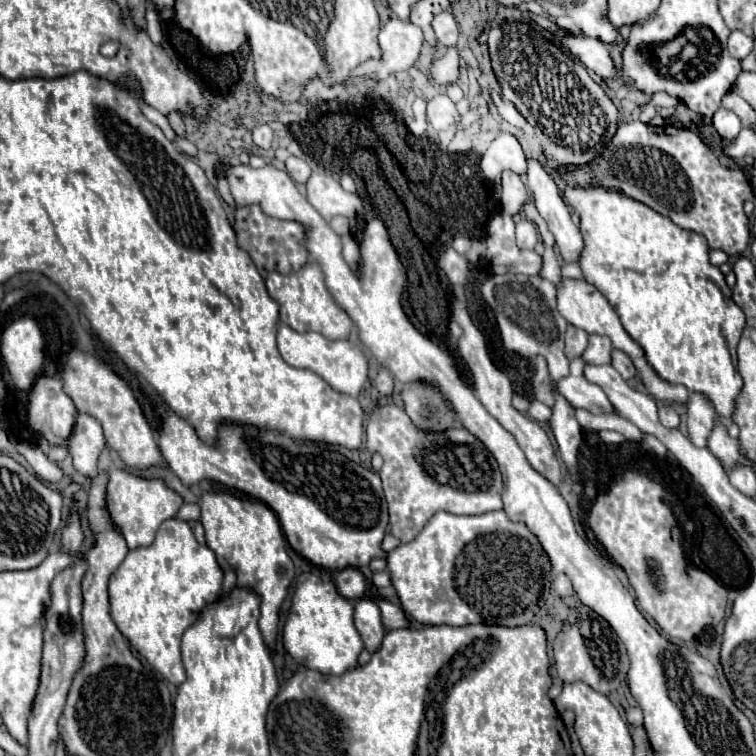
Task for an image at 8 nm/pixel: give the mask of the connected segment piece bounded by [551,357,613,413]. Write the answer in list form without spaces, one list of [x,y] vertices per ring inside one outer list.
[[[581,357],[571,361],[569,377],[563,377],[557,383],[553,383],[551,389],[553,389],[553,393],[563,395],[575,409],[581,407],[581,409],[587,409],[591,413],[611,413],[613,411],[605,391],[599,385],[589,383],[583,377]]]

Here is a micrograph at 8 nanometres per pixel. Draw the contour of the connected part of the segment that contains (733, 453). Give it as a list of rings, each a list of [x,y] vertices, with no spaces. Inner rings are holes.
[[[717,425],[717,427],[713,429],[711,439],[709,439],[709,451],[711,451],[725,467],[741,461],[741,463],[751,465],[751,467],[755,469],[755,465],[739,453],[739,443],[737,443],[737,439],[731,439],[731,437],[727,435],[725,425]]]

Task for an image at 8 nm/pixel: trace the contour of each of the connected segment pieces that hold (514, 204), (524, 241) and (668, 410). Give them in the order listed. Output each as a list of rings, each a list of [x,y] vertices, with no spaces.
[[[505,171],[503,173],[503,197],[501,197],[503,213],[513,217],[513,215],[521,213],[523,205],[529,201],[533,201],[533,197],[527,191],[527,187],[523,185],[523,179],[517,173]]]
[[[521,221],[517,223],[517,245],[521,249],[533,249],[539,241],[539,231],[537,231],[537,225],[531,223],[531,221]]]
[[[659,407],[659,421],[669,429],[679,427],[679,415],[677,415],[677,411],[673,407]]]

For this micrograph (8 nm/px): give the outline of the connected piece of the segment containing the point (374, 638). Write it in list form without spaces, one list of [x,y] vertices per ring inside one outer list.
[[[371,599],[355,601],[355,627],[365,643],[365,649],[369,653],[377,651],[379,643],[385,635],[385,629],[381,625],[381,611],[375,601],[371,601]]]

